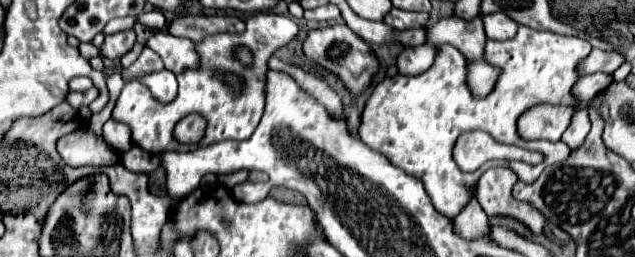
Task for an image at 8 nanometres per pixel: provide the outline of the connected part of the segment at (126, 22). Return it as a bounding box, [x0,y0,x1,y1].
[104,17,138,33]

